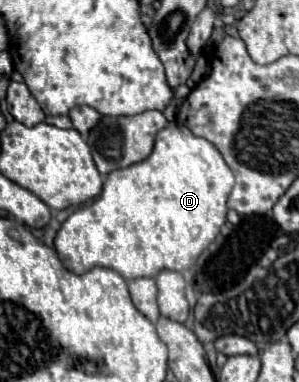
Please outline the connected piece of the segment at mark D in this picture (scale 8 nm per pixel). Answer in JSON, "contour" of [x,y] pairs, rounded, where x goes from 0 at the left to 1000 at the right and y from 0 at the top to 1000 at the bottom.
{"contour":[[[565,325],[565,335],[545,335],[545,340],[525,351],[525,361],[518,361],[518,387],[512,387],[512,398],[505,398],[498,414],[485,414],[485,419],[472,419],[472,424],[458,424],[458,429],[438,429],[438,435],[425,435],[425,440],[378,445],[378,450],[358,461],[358,471],[344,476],[338,508],[331,508],[311,529],[298,529],[291,539],[251,550],[251,555],[204,586],[197,607],[184,613],[184,654],[191,654],[191,665],[197,665],[197,681],[204,681],[211,696],[217,696],[231,712],[244,712],[244,717],[284,717],[284,712],[298,712],[298,707],[318,702],[318,696],[344,696],[344,702],[371,702],[371,707],[398,712],[418,733],[478,728],[478,723],[518,728],[538,707],[585,707],[585,712],[625,707],[625,702],[639,702],[639,696],[659,686],[666,665],[719,628],[719,618],[732,613],[739,592],[753,586],[753,576],[759,576],[759,513],[766,513],[766,503],[773,503],[773,492],[779,492],[779,476],[786,476],[786,471],[779,471],[779,450],[766,445],[766,435],[753,429],[746,408],[732,403],[732,393],[726,393],[699,366],[645,356],[645,351],[632,346],[632,335],[619,335],[619,330]]]}

